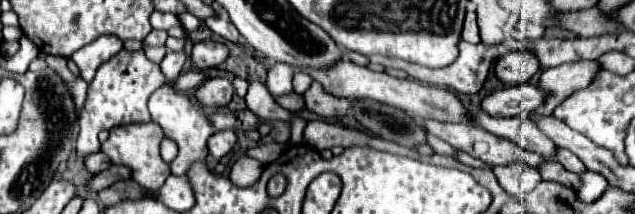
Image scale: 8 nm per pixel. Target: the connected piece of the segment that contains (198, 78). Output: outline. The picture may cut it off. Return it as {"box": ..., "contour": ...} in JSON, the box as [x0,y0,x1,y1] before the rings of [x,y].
{"box":[171,71,203,91],"contour":[[[189,71],[189,73],[181,75],[179,79],[175,79],[175,83],[171,83],[171,85],[173,85],[173,87],[177,87],[177,89],[181,89],[181,91],[187,91],[187,89],[191,89],[191,87],[199,85],[201,81],[203,81],[203,73]]]}

